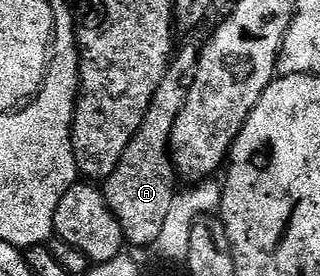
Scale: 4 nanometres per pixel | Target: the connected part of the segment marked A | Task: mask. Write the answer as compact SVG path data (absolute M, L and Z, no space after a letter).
M187 44L174 53L167 65L167 72L161 78L161 86L157 86L157 94L153 94L153 102L149 102L149 110L129 146L125 146L125 154L121 154L121 162L117 162L117 170L102 185L103 197L107 199L109 210L117 218L123 231L124 241L135 248L150 249L160 237L169 208L177 195L175 180L177 173L171 160L171 135L173 126L185 106L185 98L189 98L189 90L193 86L193 78L199 61L200 45Z

